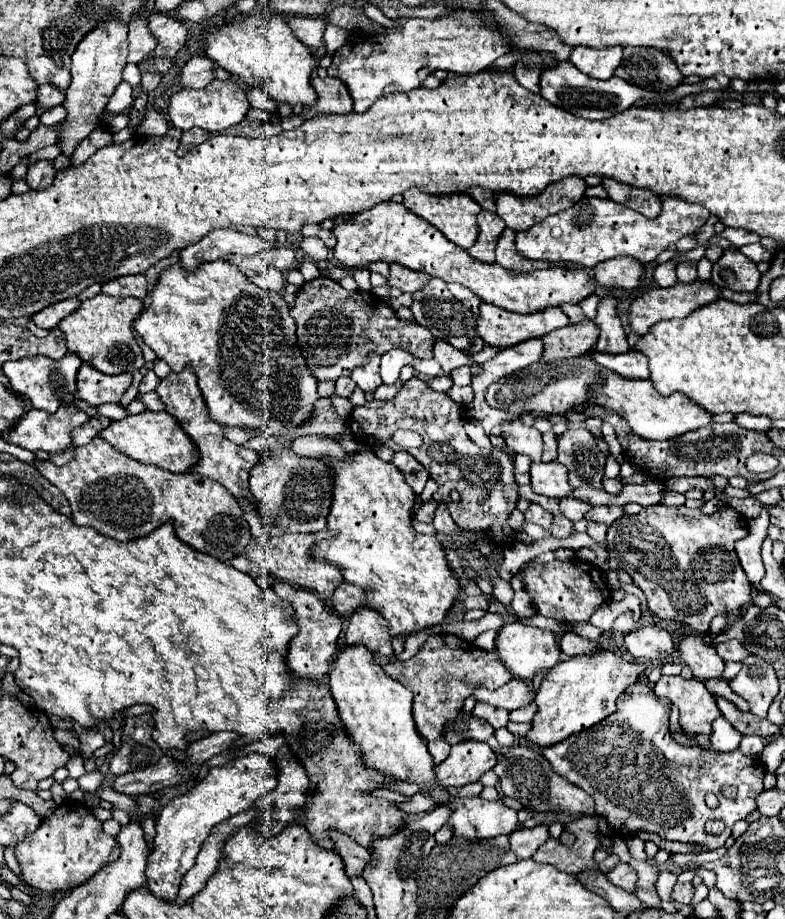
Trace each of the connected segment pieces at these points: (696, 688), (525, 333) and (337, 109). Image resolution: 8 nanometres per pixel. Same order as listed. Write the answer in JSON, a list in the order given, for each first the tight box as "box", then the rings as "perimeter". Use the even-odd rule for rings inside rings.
[{"box":[655,676,721,736],"perimeter":[[[661,676],[655,684],[657,696],[669,696],[669,700],[681,712],[681,726],[689,736],[711,734],[711,722],[721,716],[713,694],[701,680],[683,680],[681,676]]]},{"box":[475,304,569,348],"perimeter":[[[481,304],[475,330],[483,338],[485,344],[495,346],[495,348],[509,348],[509,346],[515,346],[529,338],[541,338],[565,324],[569,324],[569,318],[559,308],[543,308],[541,312],[533,312],[533,314],[513,314],[509,310],[497,308],[493,304]]]},{"box":[303,76,353,118],"perimeter":[[[315,76],[311,80],[311,86],[315,88],[319,100],[313,104],[313,108],[305,108],[303,116],[311,118],[315,114],[351,114],[353,112],[353,98],[349,94],[349,88],[337,80],[337,78],[319,78]]]}]

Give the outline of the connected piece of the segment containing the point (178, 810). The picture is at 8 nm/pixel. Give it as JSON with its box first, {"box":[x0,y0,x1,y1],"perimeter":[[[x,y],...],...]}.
{"box":[145,752,279,900],"perimeter":[[[253,752],[247,756],[239,756],[231,764],[225,764],[221,768],[211,768],[201,782],[197,782],[185,794],[179,794],[171,802],[167,802],[157,818],[157,836],[153,840],[153,850],[147,858],[145,874],[149,890],[163,900],[175,898],[181,876],[193,866],[193,860],[201,844],[209,836],[211,828],[231,818],[233,814],[255,806],[265,792],[277,788],[277,776],[279,772],[273,762],[265,754]]]}

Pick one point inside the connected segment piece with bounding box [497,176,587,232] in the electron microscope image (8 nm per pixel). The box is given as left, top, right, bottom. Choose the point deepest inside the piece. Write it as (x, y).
(519, 212)

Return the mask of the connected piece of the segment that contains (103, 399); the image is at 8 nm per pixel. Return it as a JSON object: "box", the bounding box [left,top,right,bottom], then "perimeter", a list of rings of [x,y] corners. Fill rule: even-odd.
{"box":[75,364,131,406],"perimeter":[[[83,364],[77,372],[77,392],[75,398],[85,400],[91,406],[101,406],[109,402],[119,402],[121,394],[131,386],[131,374],[105,376],[89,364]]]}

